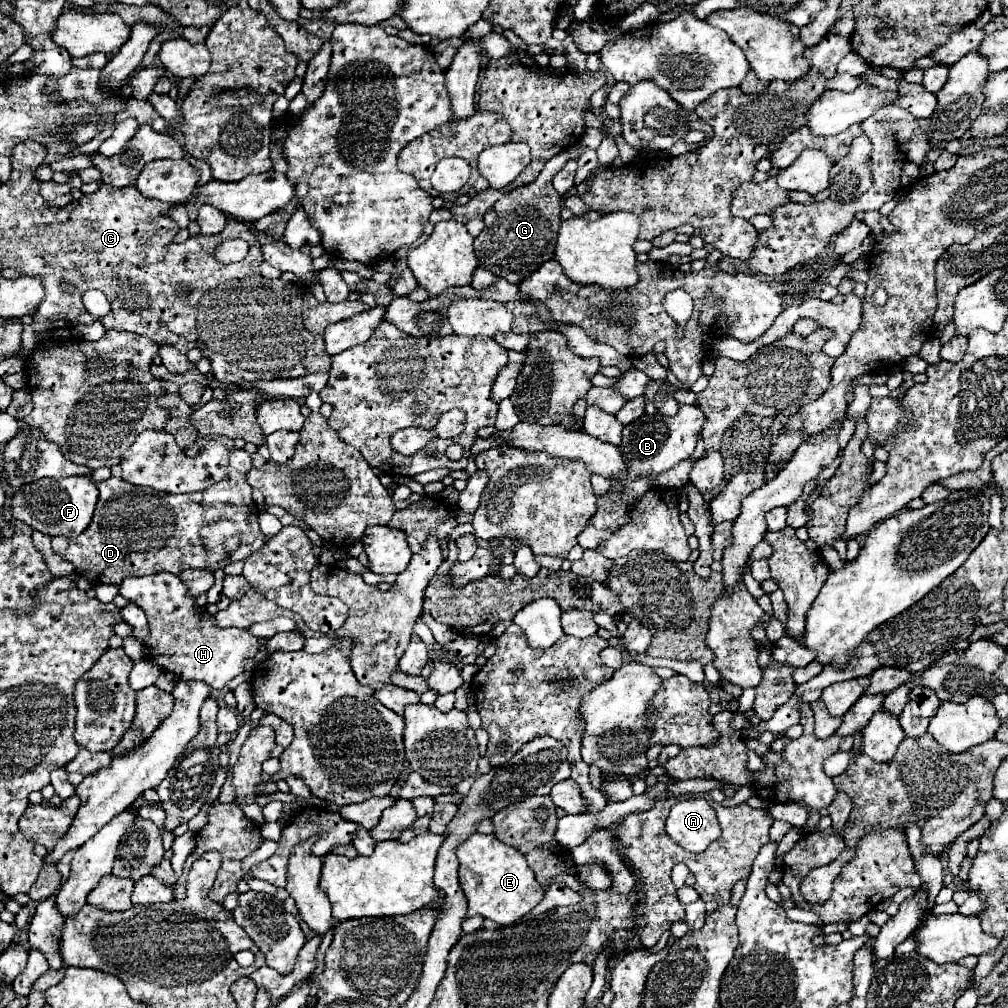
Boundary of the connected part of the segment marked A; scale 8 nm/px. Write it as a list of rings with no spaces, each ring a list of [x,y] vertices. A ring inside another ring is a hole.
[[[680,800],[666,818],[668,836],[690,852],[704,852],[720,834],[716,814],[704,800]]]

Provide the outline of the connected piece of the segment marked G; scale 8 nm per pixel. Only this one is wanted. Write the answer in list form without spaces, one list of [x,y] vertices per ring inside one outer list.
[[[564,150],[556,154],[550,162],[546,162],[534,182],[514,188],[484,214],[484,230],[474,240],[478,266],[488,268],[488,272],[498,278],[506,278],[510,284],[520,284],[520,280],[526,280],[536,268],[540,268],[540,264],[552,260],[562,210],[562,198],[554,190],[552,178],[570,158],[578,158],[578,152]]]

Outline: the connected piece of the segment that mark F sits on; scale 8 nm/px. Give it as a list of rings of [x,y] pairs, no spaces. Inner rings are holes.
[[[72,476],[72,478],[62,478],[62,480],[42,478],[14,492],[12,516],[48,536],[76,538],[92,522],[96,502],[98,502],[98,488],[94,482],[90,482],[84,476]]]

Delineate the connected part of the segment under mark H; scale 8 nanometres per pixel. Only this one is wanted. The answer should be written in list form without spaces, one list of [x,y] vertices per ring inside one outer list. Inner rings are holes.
[[[158,572],[140,578],[126,578],[120,584],[120,594],[138,604],[148,616],[150,634],[142,642],[144,654],[166,672],[172,672],[178,680],[202,680],[214,690],[222,690],[232,678],[244,672],[244,660],[258,652],[256,636],[246,630],[220,628],[208,606],[198,606],[194,596],[188,596],[188,588],[178,576]]]

